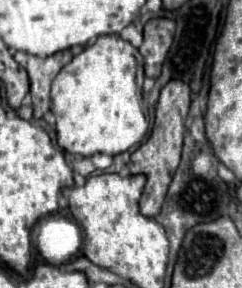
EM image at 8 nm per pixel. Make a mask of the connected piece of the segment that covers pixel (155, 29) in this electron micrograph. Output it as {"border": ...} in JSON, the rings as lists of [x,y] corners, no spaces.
{"border":[[[152,18],[144,26],[144,42],[140,46],[140,54],[144,56],[146,76],[158,78],[162,70],[162,62],[172,46],[174,38],[174,20],[168,18]]]}

